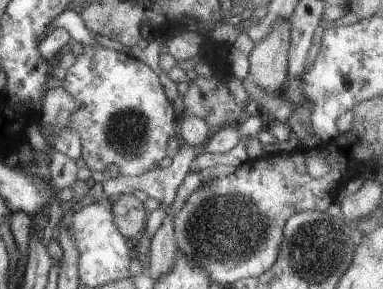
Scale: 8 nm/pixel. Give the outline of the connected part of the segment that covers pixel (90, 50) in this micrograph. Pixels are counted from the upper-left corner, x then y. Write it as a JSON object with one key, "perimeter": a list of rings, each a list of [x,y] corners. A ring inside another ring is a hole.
{"perimeter":[[[81,46],[81,53],[66,69],[61,85],[75,103],[67,127],[75,130],[82,141],[80,157],[85,167],[89,171],[104,172],[107,165],[115,164],[122,176],[140,176],[159,167],[159,161],[168,155],[165,143],[176,129],[175,111],[163,92],[159,78],[149,66],[131,55],[101,46]]]}

